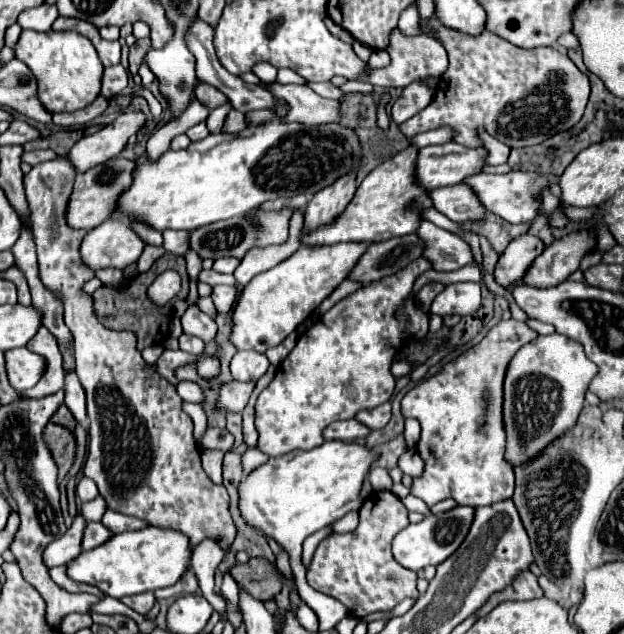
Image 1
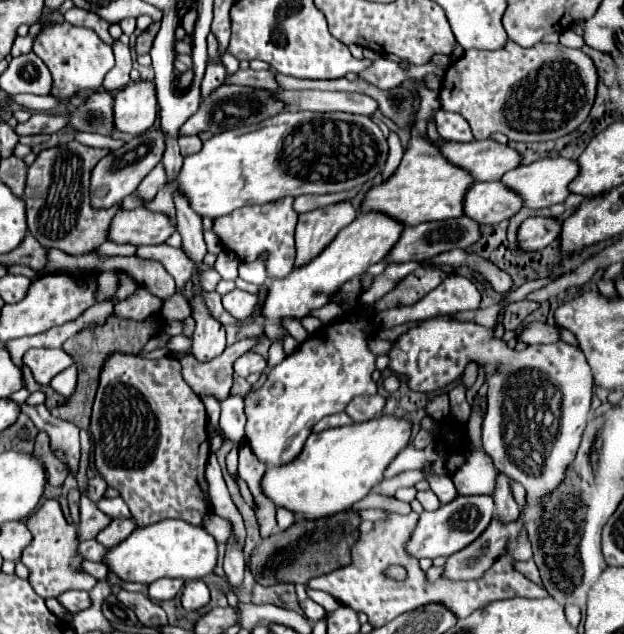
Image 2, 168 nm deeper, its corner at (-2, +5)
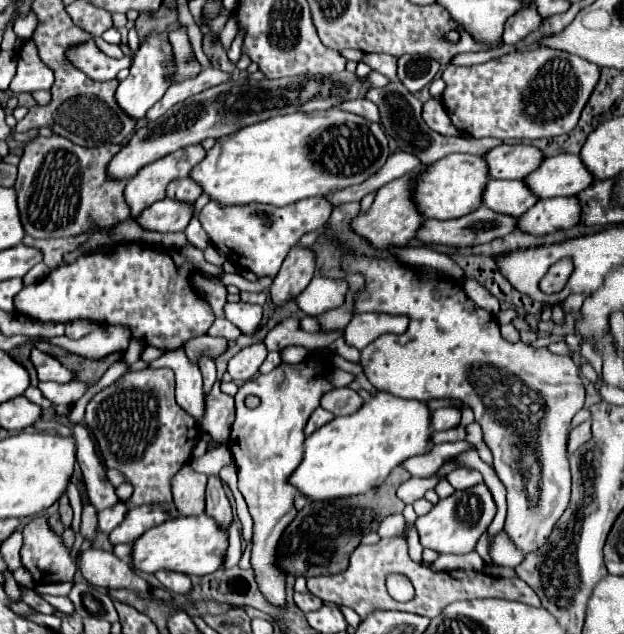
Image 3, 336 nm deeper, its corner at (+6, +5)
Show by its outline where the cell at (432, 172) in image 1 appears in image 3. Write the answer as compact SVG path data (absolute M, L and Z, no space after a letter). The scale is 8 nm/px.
M500 144L488 150L482 158L488 164L490 178L522 180L524 176L528 176L528 172L538 168L542 154L538 148L526 144Z

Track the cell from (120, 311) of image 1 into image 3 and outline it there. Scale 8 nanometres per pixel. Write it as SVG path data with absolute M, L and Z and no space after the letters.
M112 352L100 360L90 360L90 358L82 358L78 354L58 354L58 360L70 368L74 372L74 382L84 382L90 388L94 384L98 384L98 380L102 378L102 374L108 370L110 364L114 364L116 360L124 358L124 352Z

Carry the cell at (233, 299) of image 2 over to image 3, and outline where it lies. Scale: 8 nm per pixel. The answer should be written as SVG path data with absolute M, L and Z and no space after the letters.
M226 302L224 306L226 318L236 324L244 334L252 334L262 320L262 306L248 302Z

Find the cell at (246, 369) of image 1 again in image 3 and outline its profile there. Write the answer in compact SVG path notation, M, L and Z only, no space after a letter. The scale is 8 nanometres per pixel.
M260 342L242 348L236 356L230 358L228 374L232 376L232 380L246 382L258 374L258 366L264 362L264 358L266 358L266 348Z

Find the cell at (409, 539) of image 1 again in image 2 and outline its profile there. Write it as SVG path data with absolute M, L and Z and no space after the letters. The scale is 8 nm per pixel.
M456 496L452 502L440 506L434 512L422 512L420 522L408 542L408 552L416 558L436 558L452 556L458 550L472 544L494 518L494 500L492 496Z

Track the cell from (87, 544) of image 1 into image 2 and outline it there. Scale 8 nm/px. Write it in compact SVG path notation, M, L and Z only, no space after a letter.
M114 518L112 524L108 528L104 528L96 540L100 544L104 544L106 548L114 548L114 544L120 544L124 542L134 530L138 528L138 524L132 520L132 518Z

